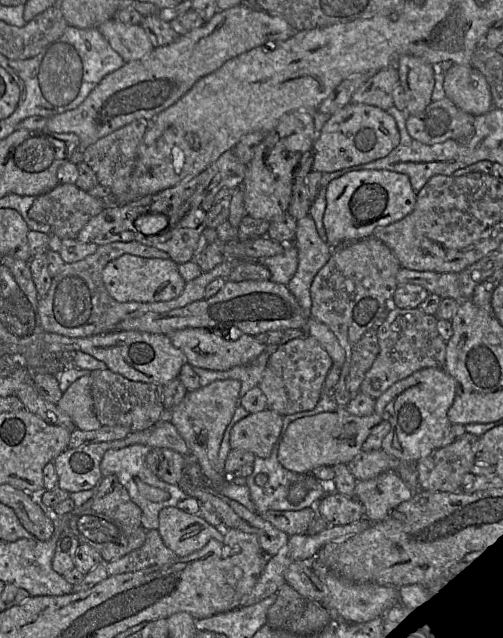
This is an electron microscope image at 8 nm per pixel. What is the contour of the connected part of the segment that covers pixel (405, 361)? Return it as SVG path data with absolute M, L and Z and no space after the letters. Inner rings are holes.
M398 308L390 311L377 328L379 353L371 368L366 372L360 392L377 399L396 382L424 368L444 369L446 342L439 335L435 315L417 308Z

